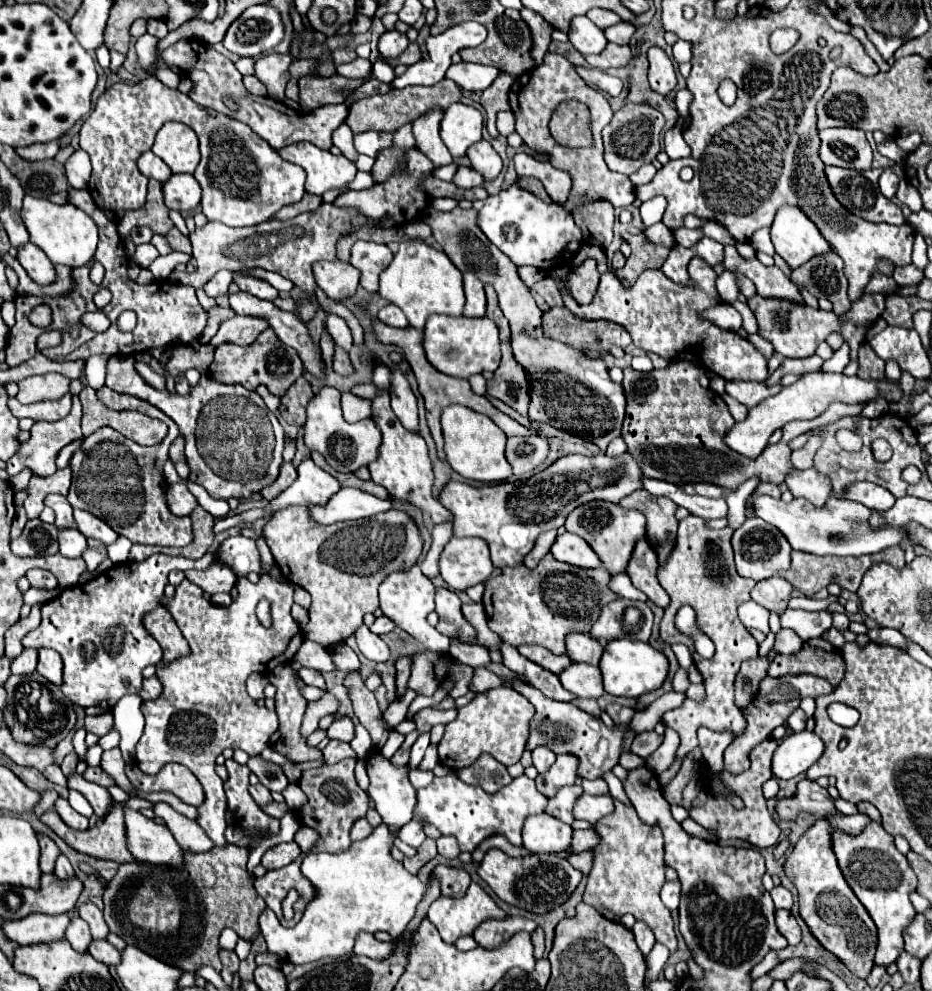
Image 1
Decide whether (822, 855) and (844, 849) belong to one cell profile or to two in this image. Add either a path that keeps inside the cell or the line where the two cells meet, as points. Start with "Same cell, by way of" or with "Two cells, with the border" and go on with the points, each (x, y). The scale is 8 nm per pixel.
Two cells, with the border (872, 821), (861, 833), (854, 834), (853, 836), (835, 830), (832, 832), (832, 850), (837, 858), (839, 869), (841, 869), (843, 877), (851, 889)

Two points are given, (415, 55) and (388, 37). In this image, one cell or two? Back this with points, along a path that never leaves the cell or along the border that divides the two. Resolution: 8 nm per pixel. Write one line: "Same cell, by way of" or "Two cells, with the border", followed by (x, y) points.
Two cells, with the border (388, 60), (395, 60), (397, 57), (400, 57), (405, 52), (405, 49), (407, 49), (409, 43), (412, 40)

